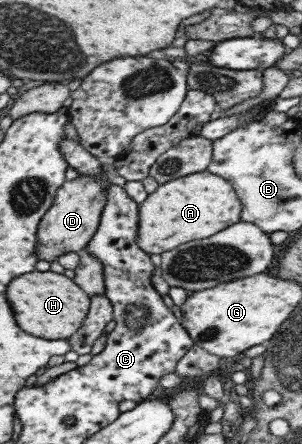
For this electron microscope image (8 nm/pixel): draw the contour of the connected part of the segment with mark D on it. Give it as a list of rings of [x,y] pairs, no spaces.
[[[100,168],[95,176],[83,176],[77,174],[73,180],[65,182],[57,188],[51,206],[45,211],[37,225],[37,246],[35,254],[37,260],[53,262],[57,256],[65,252],[82,251],[87,242],[91,240],[97,226],[101,211],[103,210],[106,196],[104,188],[109,180],[105,177],[105,172]]]

